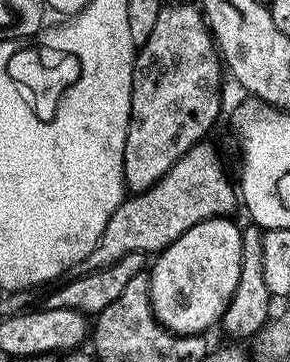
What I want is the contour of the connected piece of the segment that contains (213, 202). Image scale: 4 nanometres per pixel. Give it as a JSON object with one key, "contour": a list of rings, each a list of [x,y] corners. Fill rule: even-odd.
{"contour":[[[209,141],[197,142],[172,164],[164,177],[147,190],[127,197],[112,212],[96,248],[80,263],[83,271],[99,270],[110,266],[120,256],[128,256],[130,250],[141,250],[150,256],[171,246],[188,228],[209,218],[225,218],[233,215],[236,206],[236,186],[230,183],[222,158],[209,146]]]}

